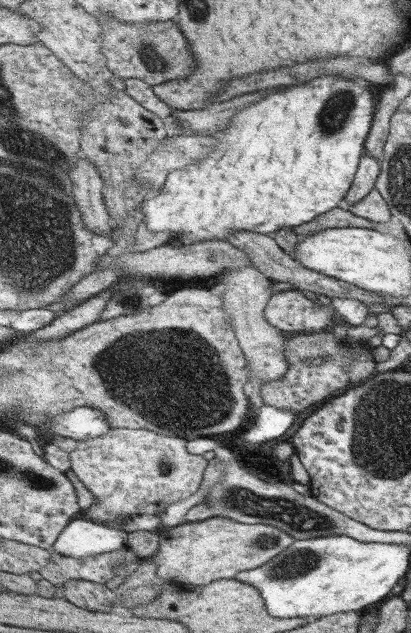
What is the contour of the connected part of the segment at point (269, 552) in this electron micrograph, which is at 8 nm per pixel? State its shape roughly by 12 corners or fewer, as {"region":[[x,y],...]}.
{"region":[[215,516],[161,536],[159,578],[235,580],[297,542]]}

